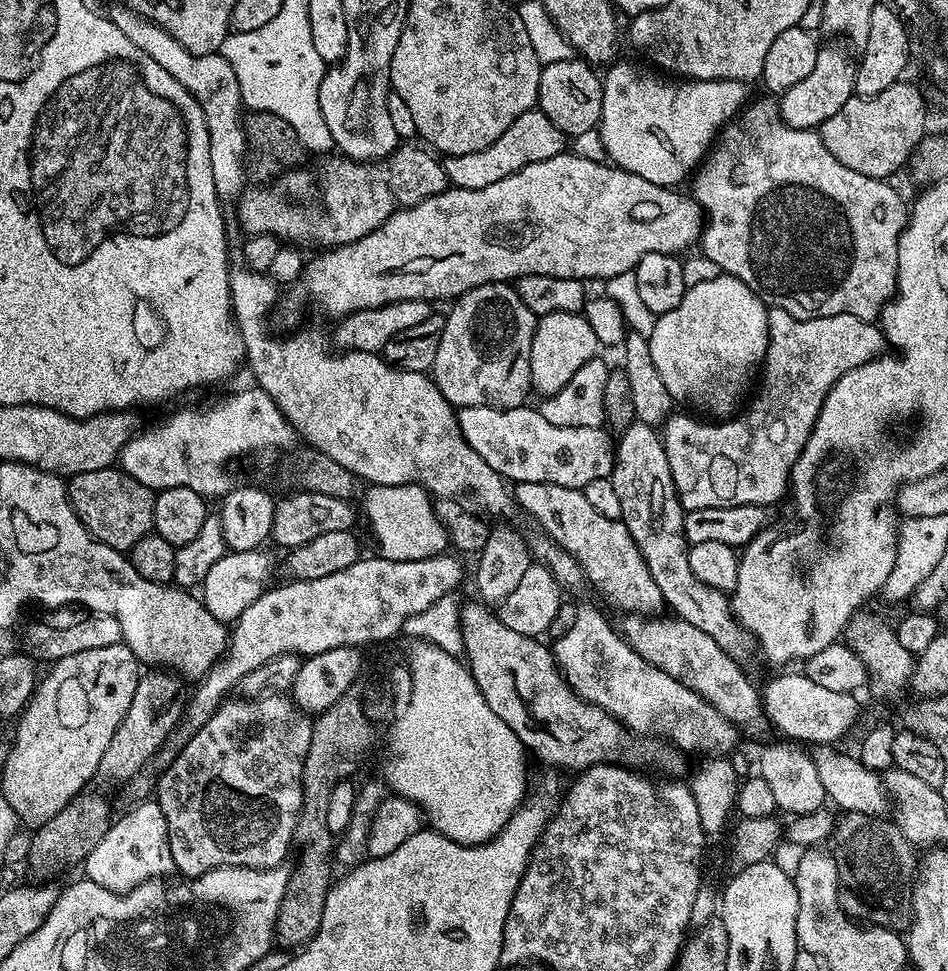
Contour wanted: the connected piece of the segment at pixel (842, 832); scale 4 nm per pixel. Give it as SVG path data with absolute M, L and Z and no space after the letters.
M850 812L839 821L834 833L834 844L840 847L836 872L841 885L848 887L849 884L856 892L869 892L872 895L845 895L842 907L857 921L904 930L912 923L912 890L918 871L918 852L906 838L899 823L892 821L891 824L884 819L867 816L865 812Z

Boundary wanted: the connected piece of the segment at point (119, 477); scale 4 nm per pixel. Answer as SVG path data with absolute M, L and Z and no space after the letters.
M113 466L102 470L90 470L67 481L68 501L78 518L93 536L97 536L106 546L117 548L127 553L143 536L153 531L154 502L156 497L153 489L142 486L134 478Z

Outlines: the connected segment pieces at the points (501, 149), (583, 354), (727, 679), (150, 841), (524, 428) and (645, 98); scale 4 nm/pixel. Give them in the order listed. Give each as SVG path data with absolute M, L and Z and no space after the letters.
M533 110L519 116L510 126L510 130L506 130L506 134L498 138L498 142L490 142L486 150L474 150L474 154L444 156L442 163L451 187L482 190L482 186L502 182L502 178L534 162L546 162L546 158L554 158L558 153L565 151L564 143L566 143L564 132L544 112Z
M548 312L539 317L536 321L534 342L530 346L532 388L540 391L541 397L552 396L562 390L562 386L566 386L566 382L570 382L570 378L574 378L574 374L578 374L582 366L586 366L586 362L597 359L599 352L596 351L601 351L601 348L593 327L583 314Z
M641 613L625 615L623 617L624 622L622 626L620 625L621 633L631 648L644 661L648 661L651 665L666 671L666 674L670 674L672 678L682 682L684 686L690 686L699 696L714 705L727 720L742 728L744 726L752 730L760 729L762 724L766 722L763 695L759 687L757 686L756 688L749 676L744 672L743 668L745 667L739 661L730 658L718 645L718 642L711 638L710 634L703 633L696 626L692 626L677 616L669 616L670 618L664 618L663 616L660 614L650 617Z
M154 798L136 804L124 817L113 819L106 834L88 857L82 861L83 875L111 892L129 892L147 880L168 878L176 872L174 854L170 854L170 838L166 814Z
M470 406L456 412L464 441L498 475L513 485L546 482L554 486L584 489L595 480L607 480L616 463L614 440L604 428L554 426L535 408Z
M613 63L602 76L604 97L598 137L600 136L600 144L604 147L605 154L609 156L605 157L615 167L625 168L628 172L646 178L646 182L680 186L684 179L687 181L695 173L698 165L707 156L709 148L716 143L716 137L720 135L720 129L749 103L749 85L742 80L669 78L651 67L639 68L636 64L620 63Z

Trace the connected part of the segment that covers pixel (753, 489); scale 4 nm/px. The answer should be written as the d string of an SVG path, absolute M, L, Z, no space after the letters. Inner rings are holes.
M769 307L768 352L762 365L764 385L760 388L760 396L753 398L752 405L748 409L745 407L735 418L708 422L712 424L695 420L700 419L695 415L673 414L662 425L666 458L670 462L670 474L674 478L680 505L689 512L706 510L710 506L772 506L775 500L786 496L792 479L792 467L810 438L812 427L826 402L826 394L830 394L842 374L862 366L868 360L875 360L885 348L883 331L875 323L854 318L854 314L799 320L786 310Z

